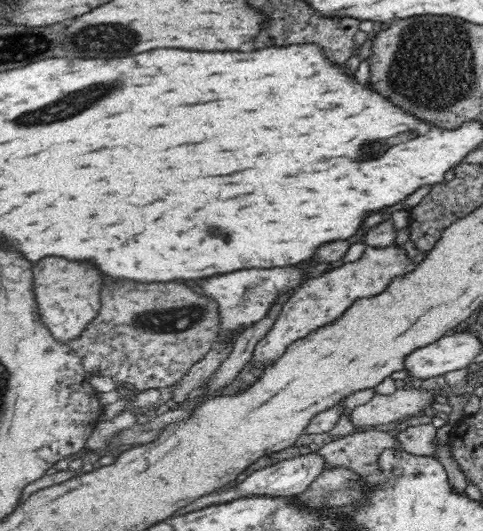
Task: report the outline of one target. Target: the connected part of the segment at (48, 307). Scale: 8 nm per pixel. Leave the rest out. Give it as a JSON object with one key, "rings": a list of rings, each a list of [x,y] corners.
{"rings":[[[47,257],[33,267],[33,291],[39,305],[40,319],[57,342],[68,344],[75,340],[86,331],[91,321],[98,315],[101,283],[103,277],[91,263]]]}

